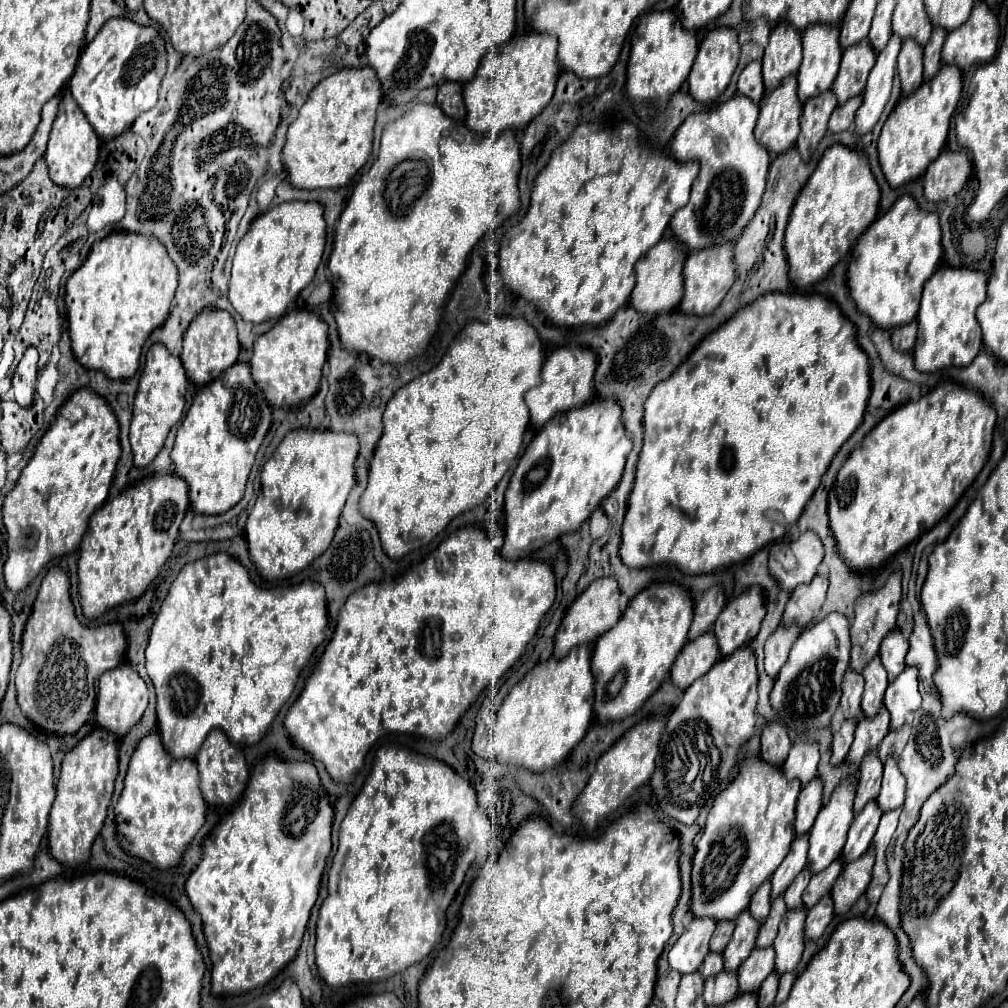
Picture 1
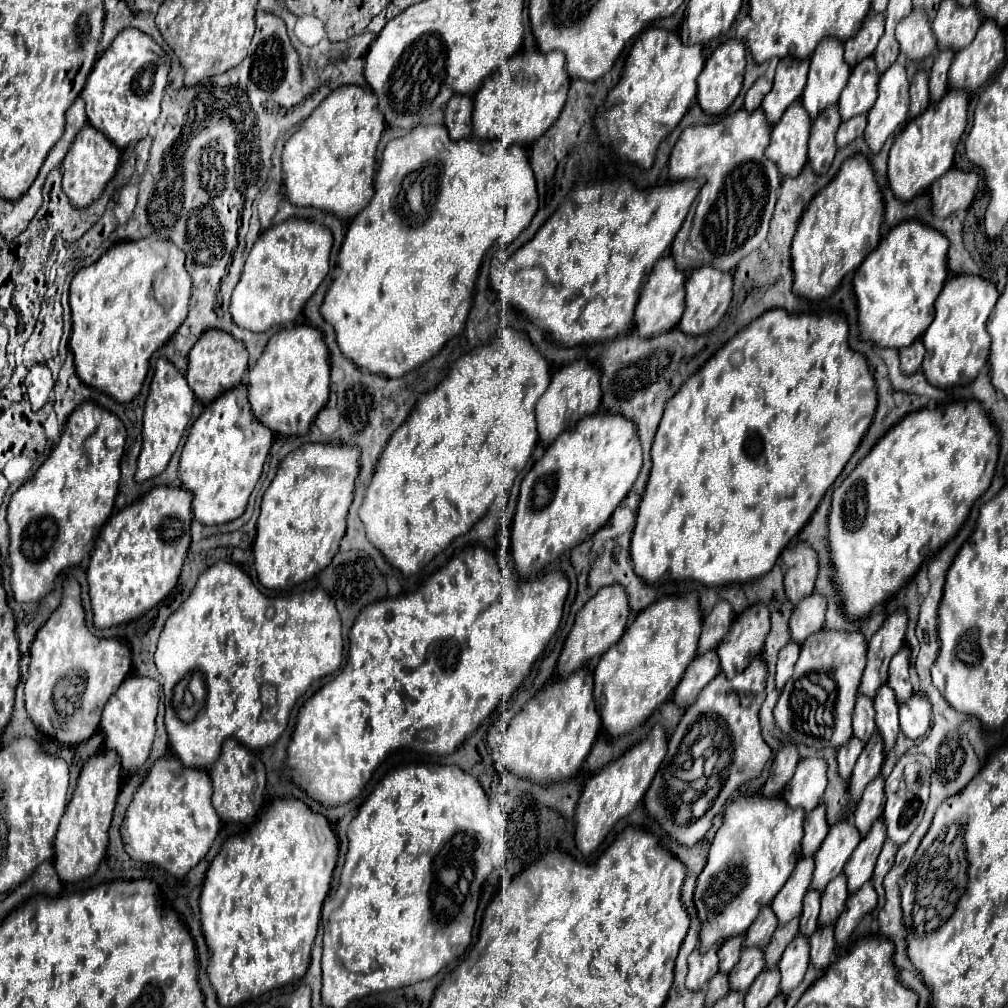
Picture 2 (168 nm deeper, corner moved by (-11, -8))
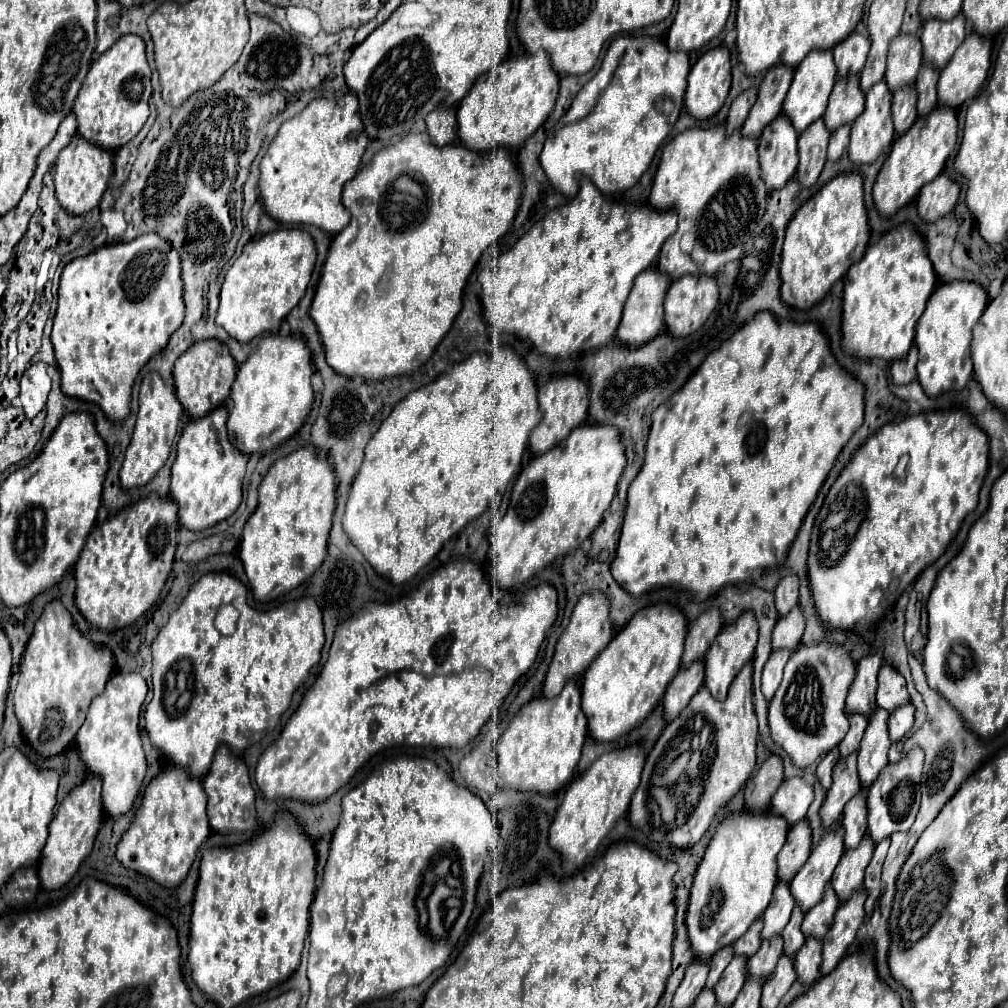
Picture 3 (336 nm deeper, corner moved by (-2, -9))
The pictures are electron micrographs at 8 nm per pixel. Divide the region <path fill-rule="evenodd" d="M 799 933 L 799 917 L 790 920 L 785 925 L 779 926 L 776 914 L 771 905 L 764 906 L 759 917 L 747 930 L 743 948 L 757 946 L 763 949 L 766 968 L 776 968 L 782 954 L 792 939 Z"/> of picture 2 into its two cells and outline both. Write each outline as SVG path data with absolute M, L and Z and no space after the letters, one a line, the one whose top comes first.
M771 905L764 906L762 911L760 911L759 917L756 917L755 922L747 930L743 948L757 946L760 949L766 949L777 927L779 927L778 919Z
M799 917L790 920L785 925L777 927L777 930L772 934L772 938L766 949L763 949L763 956L766 968L776 968L782 954L792 939L799 933Z

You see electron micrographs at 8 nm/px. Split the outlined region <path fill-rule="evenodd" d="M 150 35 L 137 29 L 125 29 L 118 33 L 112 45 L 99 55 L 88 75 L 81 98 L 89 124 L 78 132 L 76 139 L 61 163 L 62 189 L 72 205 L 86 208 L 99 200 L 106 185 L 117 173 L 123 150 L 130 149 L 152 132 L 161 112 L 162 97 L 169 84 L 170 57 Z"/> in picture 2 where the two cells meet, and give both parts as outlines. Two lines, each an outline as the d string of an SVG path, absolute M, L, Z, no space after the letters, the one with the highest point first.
M142 30L120 31L112 45L97 58L82 89L89 124L121 150L130 149L146 138L160 115L171 60L160 47Z
M91 124L78 132L60 167L63 177L62 189L72 205L81 209L91 206L92 203L99 200L106 185L117 173L122 152L123 150L116 147L111 140L100 133L100 130L94 129Z

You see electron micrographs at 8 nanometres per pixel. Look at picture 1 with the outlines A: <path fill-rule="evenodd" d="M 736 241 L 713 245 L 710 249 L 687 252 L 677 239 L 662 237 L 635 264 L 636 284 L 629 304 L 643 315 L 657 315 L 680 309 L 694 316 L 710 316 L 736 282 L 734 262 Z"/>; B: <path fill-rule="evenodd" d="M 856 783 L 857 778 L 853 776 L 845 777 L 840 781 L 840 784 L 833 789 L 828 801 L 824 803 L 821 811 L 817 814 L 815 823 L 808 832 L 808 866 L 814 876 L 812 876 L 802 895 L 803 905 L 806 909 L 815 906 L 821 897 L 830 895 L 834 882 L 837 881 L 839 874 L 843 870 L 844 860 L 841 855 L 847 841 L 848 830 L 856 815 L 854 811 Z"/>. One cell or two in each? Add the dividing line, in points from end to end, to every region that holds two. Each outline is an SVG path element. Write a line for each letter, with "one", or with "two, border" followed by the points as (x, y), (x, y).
A: two, border (687, 252), (681, 270), (684, 283), (678, 308)
B: two, border (840, 857), (827, 866), (814, 874)

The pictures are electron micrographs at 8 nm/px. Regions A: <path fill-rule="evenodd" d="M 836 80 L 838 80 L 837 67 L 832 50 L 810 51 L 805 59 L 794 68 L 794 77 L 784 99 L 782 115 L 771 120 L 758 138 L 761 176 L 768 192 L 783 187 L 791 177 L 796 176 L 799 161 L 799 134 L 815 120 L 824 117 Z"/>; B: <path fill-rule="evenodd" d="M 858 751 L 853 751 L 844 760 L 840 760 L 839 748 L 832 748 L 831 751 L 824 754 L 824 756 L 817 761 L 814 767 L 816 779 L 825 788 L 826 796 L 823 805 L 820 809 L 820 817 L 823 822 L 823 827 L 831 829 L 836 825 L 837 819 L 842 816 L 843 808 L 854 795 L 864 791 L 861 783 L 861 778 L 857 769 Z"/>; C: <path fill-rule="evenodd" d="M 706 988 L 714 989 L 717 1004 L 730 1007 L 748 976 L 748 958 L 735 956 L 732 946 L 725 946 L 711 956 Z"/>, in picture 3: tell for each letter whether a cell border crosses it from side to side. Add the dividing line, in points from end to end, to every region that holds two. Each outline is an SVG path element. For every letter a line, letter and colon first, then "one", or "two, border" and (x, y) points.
A: two, border (782, 114), (790, 120), (792, 127), (798, 134)
B: two, border (841, 762), (831, 771), (831, 784), (827, 790)
C: two, border (734, 955), (722, 970), (714, 984), (714, 988)

